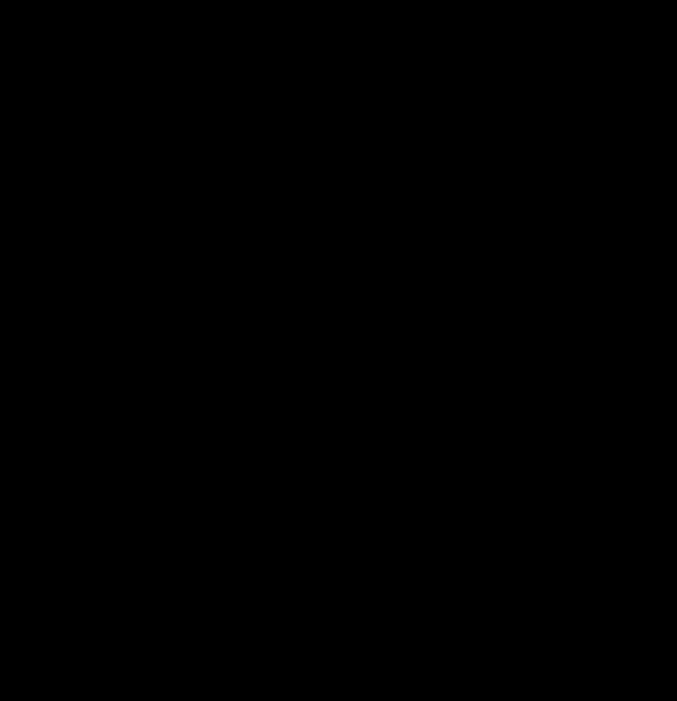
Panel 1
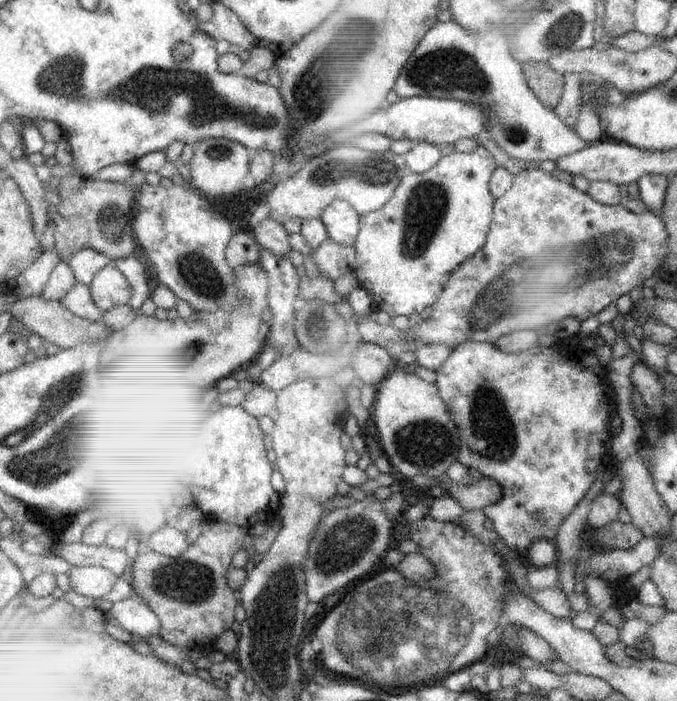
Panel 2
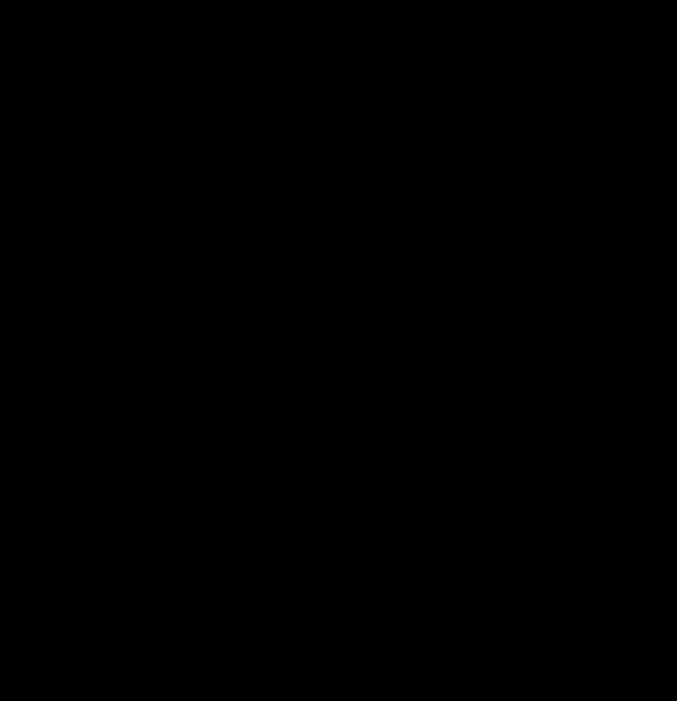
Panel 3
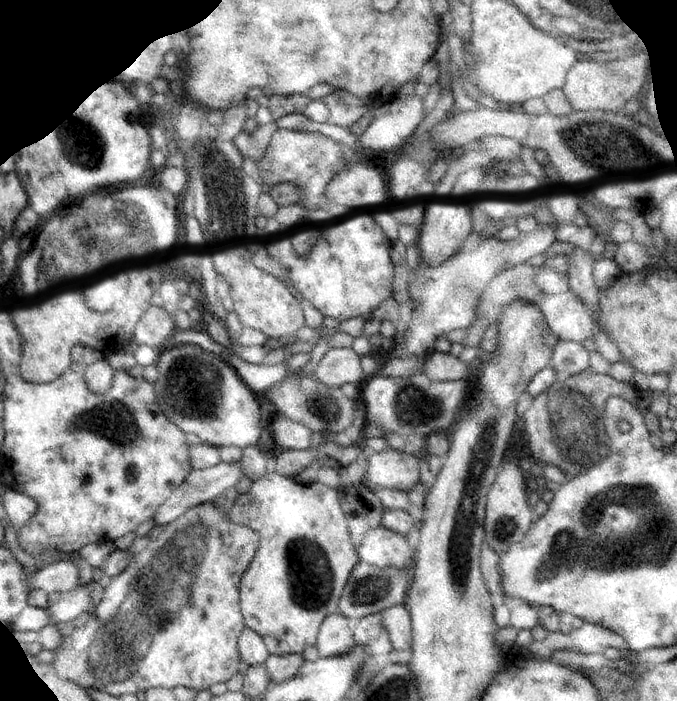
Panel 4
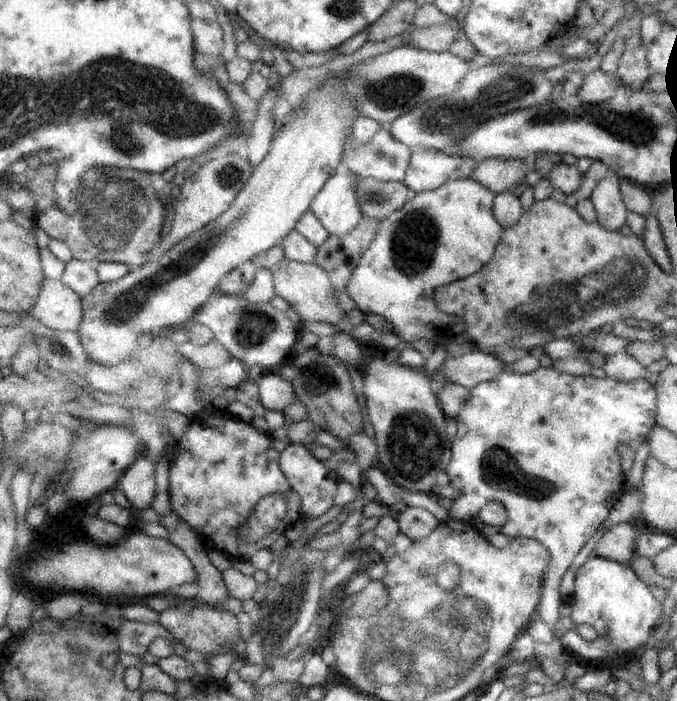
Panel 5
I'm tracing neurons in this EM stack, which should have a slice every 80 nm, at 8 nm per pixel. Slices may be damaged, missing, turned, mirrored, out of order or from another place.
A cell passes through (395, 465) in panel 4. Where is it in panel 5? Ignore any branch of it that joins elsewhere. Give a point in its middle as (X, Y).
(307, 288)

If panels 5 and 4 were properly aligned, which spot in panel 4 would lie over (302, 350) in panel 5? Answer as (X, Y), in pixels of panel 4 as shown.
(346, 416)

